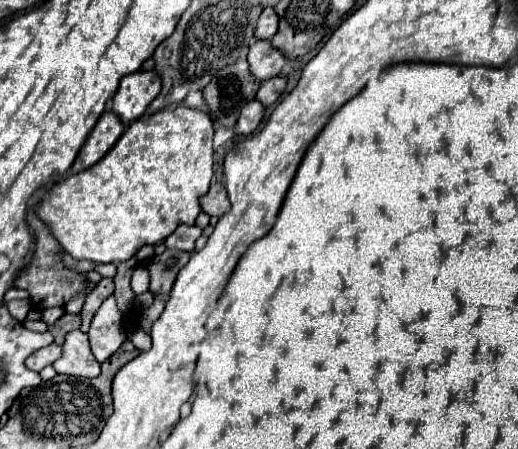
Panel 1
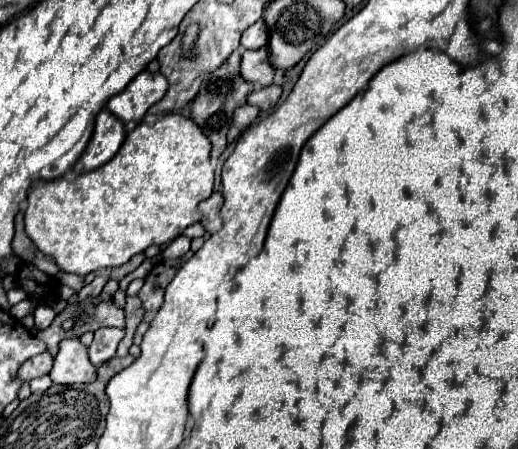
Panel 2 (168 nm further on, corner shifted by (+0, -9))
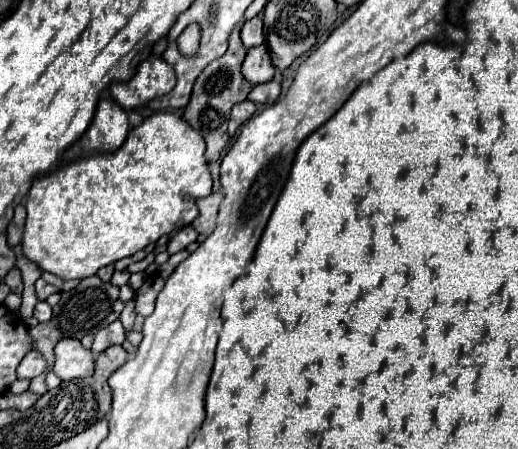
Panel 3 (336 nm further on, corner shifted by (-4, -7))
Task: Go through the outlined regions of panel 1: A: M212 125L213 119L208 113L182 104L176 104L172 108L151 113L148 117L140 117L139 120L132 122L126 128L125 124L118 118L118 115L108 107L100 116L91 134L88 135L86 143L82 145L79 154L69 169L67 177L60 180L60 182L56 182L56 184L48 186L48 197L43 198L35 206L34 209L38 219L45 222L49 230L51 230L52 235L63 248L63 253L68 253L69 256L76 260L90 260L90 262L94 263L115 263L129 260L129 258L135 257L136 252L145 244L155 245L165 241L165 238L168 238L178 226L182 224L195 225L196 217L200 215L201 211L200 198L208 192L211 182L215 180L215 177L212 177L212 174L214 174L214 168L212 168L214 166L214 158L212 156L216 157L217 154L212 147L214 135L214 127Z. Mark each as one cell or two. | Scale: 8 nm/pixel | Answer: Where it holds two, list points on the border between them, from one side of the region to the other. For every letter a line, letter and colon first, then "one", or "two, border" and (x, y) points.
A: two, border (126, 128), (111, 148), (97, 161), (84, 169), (69, 174)

